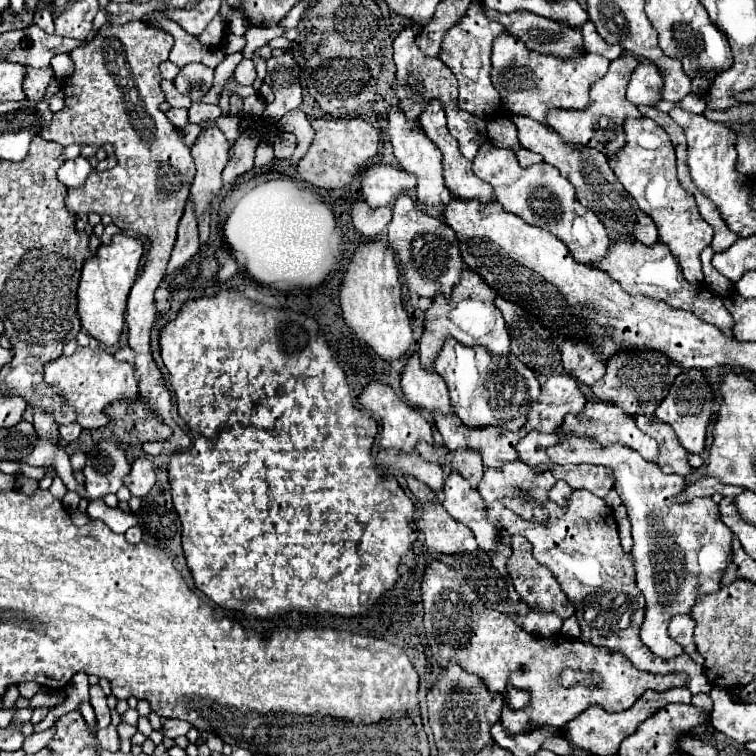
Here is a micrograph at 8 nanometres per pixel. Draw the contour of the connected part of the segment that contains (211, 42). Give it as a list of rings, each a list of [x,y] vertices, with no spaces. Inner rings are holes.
[[[217,15],[209,23],[209,27],[199,35],[199,41],[203,45],[209,45],[209,47],[219,47],[223,37],[225,37],[225,25],[223,25],[223,19]]]

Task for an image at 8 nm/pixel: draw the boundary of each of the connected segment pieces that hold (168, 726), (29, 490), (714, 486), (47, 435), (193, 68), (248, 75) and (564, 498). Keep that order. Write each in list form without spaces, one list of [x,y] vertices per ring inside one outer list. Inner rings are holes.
[[[165,719],[163,721],[163,733],[169,739],[177,739],[181,735],[187,735],[189,729],[191,729],[191,725],[187,721],[179,721],[179,719]]]
[[[22,476],[16,479],[15,488],[26,495],[32,495],[39,486],[37,480]]]
[[[701,477],[697,479],[691,487],[687,487],[683,499],[689,501],[693,497],[703,497],[703,495],[713,495],[713,493],[731,493],[731,497],[737,497],[739,493],[743,493],[745,489],[741,487],[733,487],[733,485],[725,485],[723,481],[717,481],[713,477]]]
[[[33,409],[33,425],[37,431],[39,439],[49,439],[49,441],[57,441],[57,423],[53,421],[53,417],[49,417],[49,413],[41,411],[41,409]]]
[[[189,63],[179,71],[173,83],[183,95],[191,97],[191,101],[199,101],[213,85],[213,69],[201,63]]]
[[[243,59],[235,69],[235,81],[239,85],[253,85],[255,81],[255,65],[251,59]]]
[[[557,481],[557,485],[549,491],[549,497],[557,503],[557,505],[567,505],[569,501],[569,495],[571,495],[571,487],[565,483],[565,481]]]

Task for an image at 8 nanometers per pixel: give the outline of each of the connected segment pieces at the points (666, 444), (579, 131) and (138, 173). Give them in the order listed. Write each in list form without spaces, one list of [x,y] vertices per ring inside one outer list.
[[[637,413],[635,417],[637,427],[653,437],[659,443],[659,455],[657,455],[657,465],[661,467],[663,473],[677,473],[681,477],[691,475],[691,467],[687,463],[687,451],[679,445],[673,429],[659,421],[655,415],[645,415]]]
[[[621,55],[619,59],[611,61],[609,71],[605,77],[597,79],[589,91],[591,103],[589,109],[553,109],[549,113],[549,125],[565,139],[565,141],[579,141],[587,147],[593,147],[601,151],[603,155],[611,157],[615,155],[623,145],[625,145],[625,131],[623,131],[623,121],[627,117],[641,117],[639,109],[625,99],[625,89],[631,79],[631,73],[637,69],[639,61],[633,55]]]
[[[145,21],[103,25],[91,41],[69,53],[75,61],[75,71],[69,79],[69,87],[61,87],[65,93],[65,107],[53,115],[53,121],[45,129],[41,129],[43,139],[51,139],[61,145],[113,145],[119,159],[117,167],[101,172],[93,169],[81,189],[69,189],[65,205],[71,207],[75,215],[107,213],[117,227],[125,231],[131,229],[149,241],[147,267],[143,267],[143,273],[135,281],[127,301],[129,345],[137,353],[135,371],[141,399],[155,415],[173,427],[173,435],[167,441],[143,443],[143,451],[147,455],[161,455],[165,451],[165,442],[169,442],[173,451],[185,451],[191,445],[189,435],[183,433],[171,419],[171,393],[151,355],[149,343],[149,333],[157,315],[153,293],[165,275],[177,239],[177,225],[195,175],[195,163],[189,147],[183,143],[181,131],[173,127],[159,109],[165,101],[159,87],[159,63],[169,59],[171,47],[173,37]]]

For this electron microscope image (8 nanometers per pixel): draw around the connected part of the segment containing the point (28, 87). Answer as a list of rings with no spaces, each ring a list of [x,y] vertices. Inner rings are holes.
[[[27,67],[27,77],[25,77],[25,83],[23,83],[23,89],[25,89],[25,97],[29,101],[41,101],[41,97],[45,97],[45,89],[49,85],[49,81],[53,79],[53,69],[47,67],[47,69],[33,69],[33,67]]]

